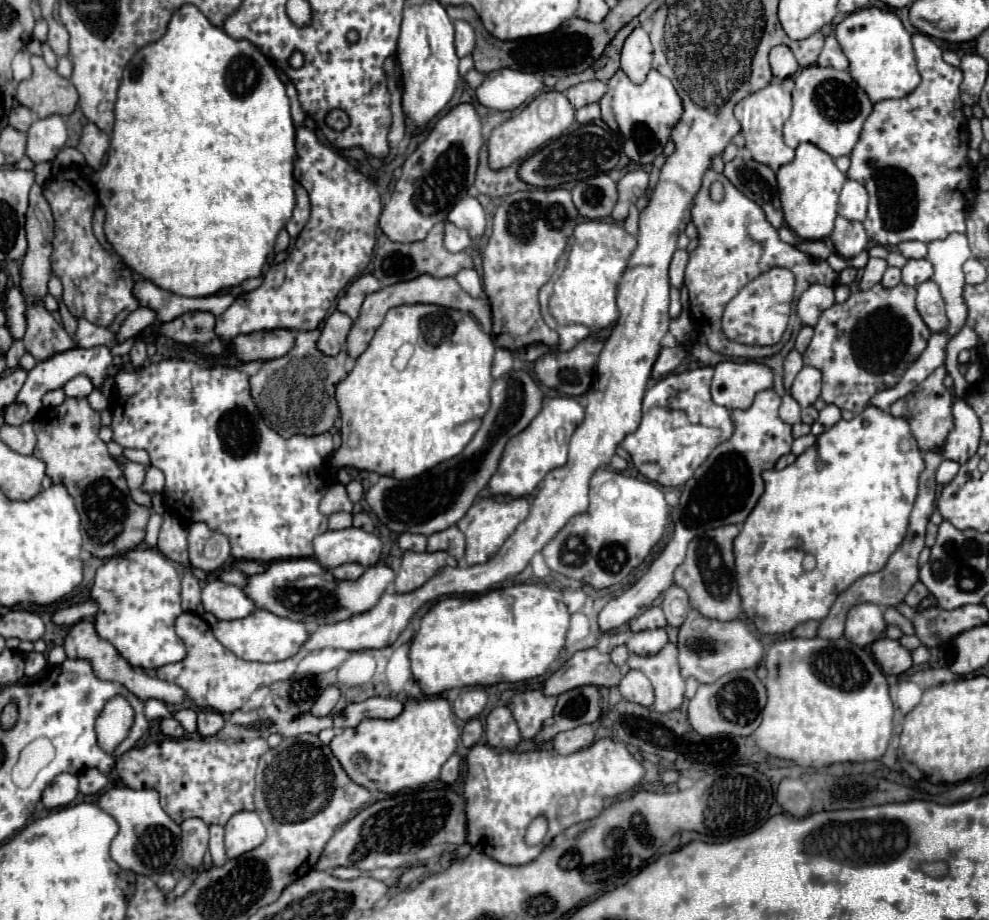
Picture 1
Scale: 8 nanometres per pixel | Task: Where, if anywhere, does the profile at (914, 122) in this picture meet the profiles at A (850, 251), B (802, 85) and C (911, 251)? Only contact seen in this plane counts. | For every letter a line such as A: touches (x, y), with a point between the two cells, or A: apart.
A: touches (866, 233)
B: touches (862, 129)
C: touches (912, 240)

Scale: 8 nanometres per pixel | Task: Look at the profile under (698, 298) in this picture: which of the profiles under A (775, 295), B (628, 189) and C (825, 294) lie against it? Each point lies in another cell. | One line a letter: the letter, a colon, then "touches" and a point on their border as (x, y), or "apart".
A: touches (736, 295)
B: apart
C: touches (822, 284)

